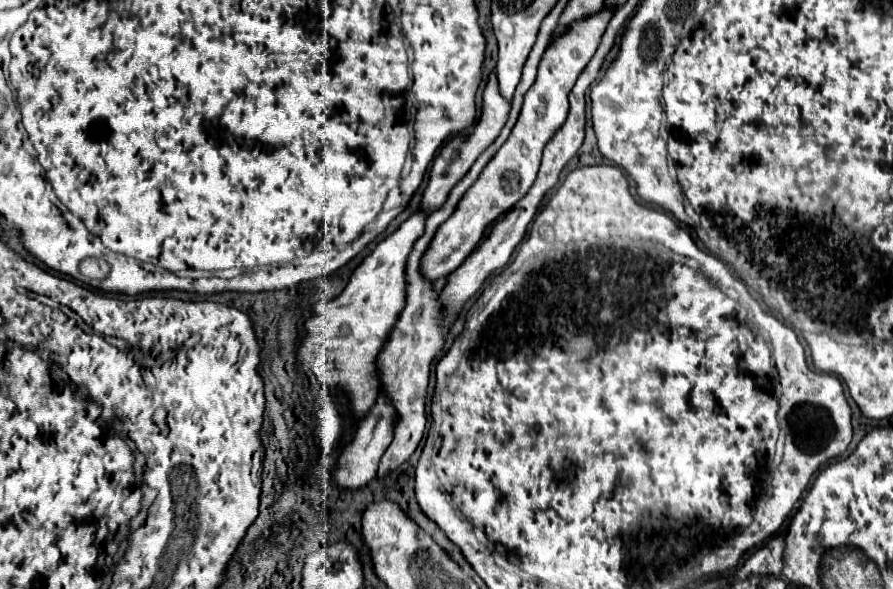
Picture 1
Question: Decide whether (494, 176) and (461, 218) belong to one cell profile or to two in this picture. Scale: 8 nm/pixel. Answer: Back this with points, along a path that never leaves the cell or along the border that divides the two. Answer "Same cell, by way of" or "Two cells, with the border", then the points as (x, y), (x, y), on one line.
Same cell, by way of (472, 192)

